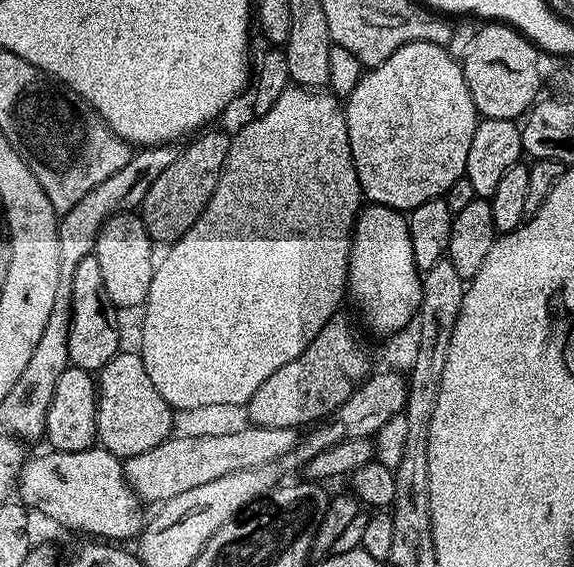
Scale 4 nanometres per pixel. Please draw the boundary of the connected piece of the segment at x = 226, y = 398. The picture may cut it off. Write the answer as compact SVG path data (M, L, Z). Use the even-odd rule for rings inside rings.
M291 86L280 94L272 110L253 117L238 133L233 133L230 149L220 174L220 182L204 206L204 214L196 218L192 230L184 234L175 244L165 249L166 257L152 274L152 286L148 286L148 298L144 305L146 317L142 320L142 348L140 355L148 378L162 392L163 398L170 401L171 408L214 408L217 404L238 404L249 401L250 393L258 389L260 382L272 378L280 366L292 362L320 334L320 330L339 311L338 303L347 295L346 274L350 261L350 238L360 209L364 204L362 187L352 162L352 150L348 142L346 110L341 99L329 90L315 90Z

